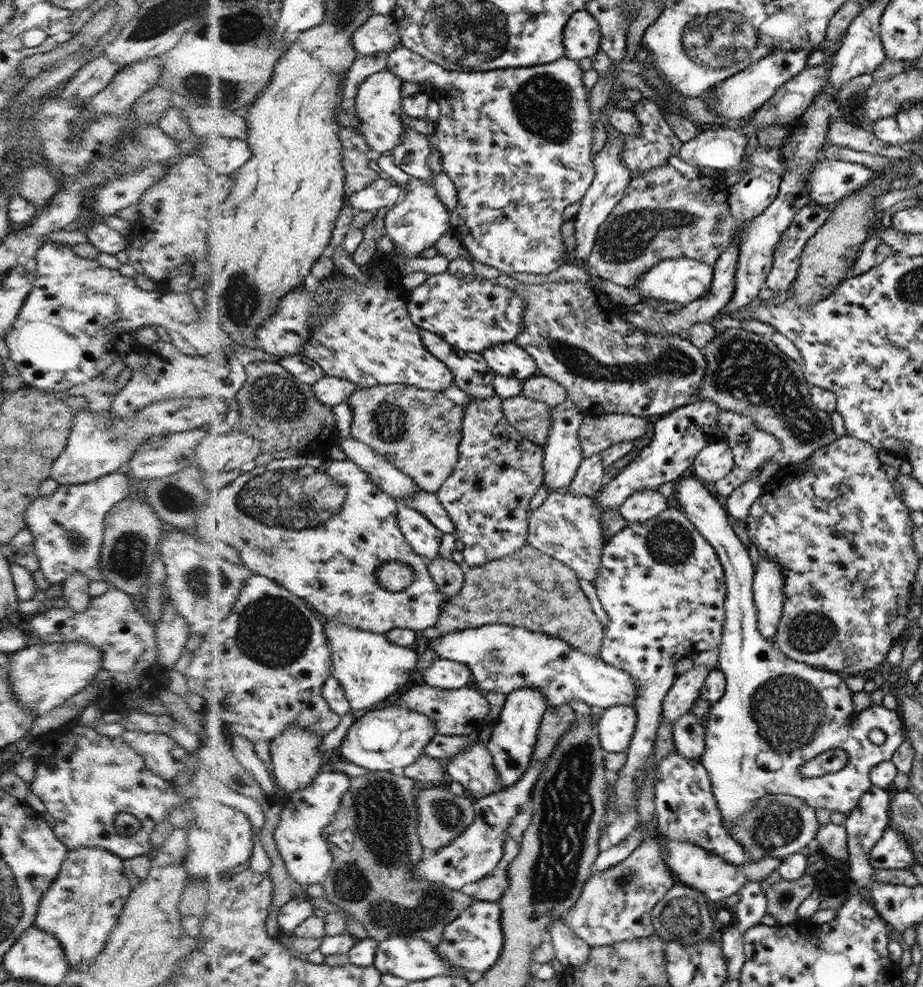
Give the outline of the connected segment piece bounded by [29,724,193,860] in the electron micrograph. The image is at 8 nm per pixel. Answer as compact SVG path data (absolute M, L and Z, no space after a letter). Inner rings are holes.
M69 724L38 738L35 743L40 744L41 748L33 757L36 761L36 775L29 784L29 790L34 791L45 804L45 810L53 818L53 831L68 850L104 848L126 860L146 855L153 846L151 834L154 827L165 820L170 809L193 795L186 787L179 789L149 770L144 759L124 743L122 736L112 740L87 726ZM119 812L128 812L139 818L142 825L139 831L131 836L118 834L114 820Z

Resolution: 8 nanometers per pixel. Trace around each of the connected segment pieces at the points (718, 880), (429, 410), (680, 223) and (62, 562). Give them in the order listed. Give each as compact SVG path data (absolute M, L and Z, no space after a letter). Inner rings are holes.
M655 830L654 839L660 844L660 848L664 850L664 859L675 876L675 880L682 884L691 886L700 891L709 901L724 901L728 896L736 894L749 880L759 883L765 880L778 870L784 862L784 857L768 857L759 861L745 862L742 865L733 865L725 861L721 857L706 851L699 845L692 843L682 843L682 841L672 841L670 837L664 837L661 832Z
M387 384L360 389L349 398L355 414L353 435L386 455L409 474L422 491L437 493L458 464L464 434L464 412L445 391L407 384Z
M669 164L638 173L602 224L588 266L604 281L626 288L632 288L650 268L668 259L688 258L716 266L736 230L728 200L726 182L715 176L688 180Z
M119 470L111 472L110 474L107 474L106 476L103 476L102 478L99 478L98 480L92 480L90 482L85 482L84 484L59 484L58 490L54 492L54 494L51 494L50 496L39 496L32 504L30 504L30 507L26 509L25 514L25 521L27 522L27 529L30 530L30 532L33 534L33 546L34 546L34 552L37 554L38 560L40 561L40 570L43 572L43 575L46 577L46 580L49 580L51 584L58 584L62 583L63 580L70 576L73 572L80 571L83 572L90 580L97 581L96 579L98 577L102 578L100 581L106 581L107 578L105 578L105 574L103 574L103 570L100 566L100 553L101 553L101 546L103 543L103 532L104 532L104 523L106 515L108 515L108 512L117 504L117 502L120 502L121 500L126 499L130 492L130 483L131 479L126 474L122 474Z

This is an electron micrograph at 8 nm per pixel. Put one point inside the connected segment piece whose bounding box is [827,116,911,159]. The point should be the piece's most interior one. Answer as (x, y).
(841, 132)

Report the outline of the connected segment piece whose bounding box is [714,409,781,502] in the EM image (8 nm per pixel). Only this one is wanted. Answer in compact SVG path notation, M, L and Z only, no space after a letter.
M717 409L717 428L727 436L726 442L733 449L733 470L724 479L720 479L714 484L716 494L724 502L727 496L738 488L738 485L741 485L745 480L750 480L750 477L755 477L764 463L780 454L781 444L773 434L760 430L752 417L742 413Z

